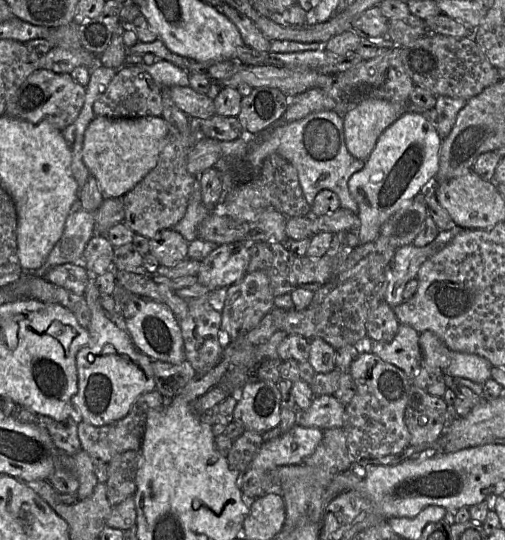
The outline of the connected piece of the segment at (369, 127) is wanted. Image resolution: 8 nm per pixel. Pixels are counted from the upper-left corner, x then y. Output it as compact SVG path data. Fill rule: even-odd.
M366 99L343 116L345 143L355 158L367 161L379 137L402 114L425 110L410 103L406 107L384 99Z

